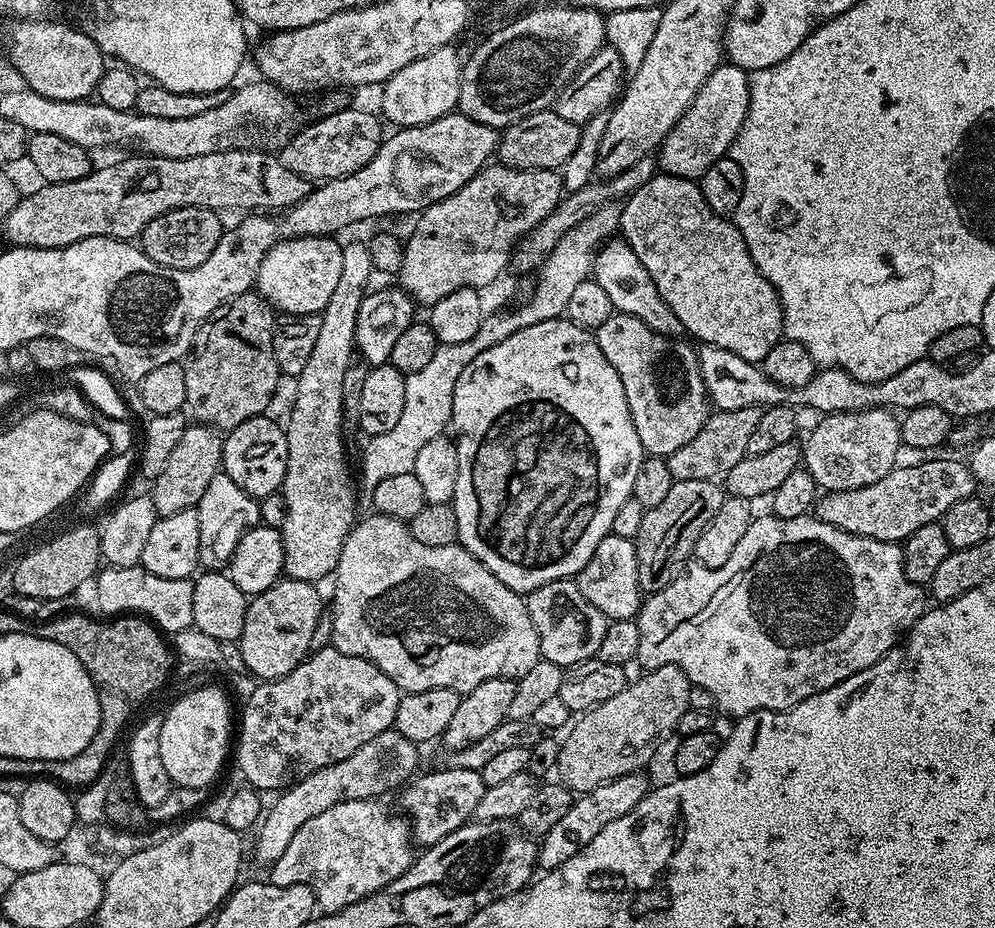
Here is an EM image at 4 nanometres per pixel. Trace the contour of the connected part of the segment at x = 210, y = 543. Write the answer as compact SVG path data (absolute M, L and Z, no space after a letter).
M221 470L214 478L210 478L210 486L206 486L195 509L198 514L200 568L227 569L234 549L238 547L238 542L242 542L242 534L246 534L246 530L255 528L260 523L260 500L246 494L246 490L242 490L242 486L234 482L234 478L230 478Z

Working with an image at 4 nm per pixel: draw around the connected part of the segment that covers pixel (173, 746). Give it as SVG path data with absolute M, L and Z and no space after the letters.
M196 688L178 697L169 706L168 712L163 713L163 717L158 747L166 774L170 774L173 785L177 788L212 786L216 775L224 768L224 759L227 756L229 759L230 741L234 736L234 712L232 716L227 694L220 688Z

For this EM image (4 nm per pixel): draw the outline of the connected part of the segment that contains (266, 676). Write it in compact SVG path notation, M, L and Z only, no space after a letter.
M281 578L262 594L251 597L246 610L246 622L242 622L239 648L245 669L257 681L277 680L294 670L310 653L310 638L318 626L326 604L320 601L320 592L310 580Z

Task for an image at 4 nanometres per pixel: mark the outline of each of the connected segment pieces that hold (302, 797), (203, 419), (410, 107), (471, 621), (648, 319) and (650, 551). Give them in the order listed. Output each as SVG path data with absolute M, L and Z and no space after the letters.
M389 730L378 734L378 738L370 738L362 750L354 750L350 758L342 758L342 762L334 762L334 766L326 766L297 784L283 789L275 797L273 804L258 825L256 836L256 860L264 866L270 866L282 858L282 850L290 846L290 838L310 818L322 814L322 810L330 810L330 806L338 806L338 802L347 800L375 800L384 798L387 792L403 789L417 775L416 763L420 756L417 745L410 742L398 731Z
M249 290L235 296L222 306L216 307L214 314L199 328L191 350L183 360L183 374L186 381L186 394L195 404L199 423L217 430L231 430L242 426L255 416L265 415L272 404L272 395L278 388L282 373L274 358L273 334L275 332L276 314L271 304L259 293Z
M455 45L439 47L425 58L404 66L402 70L386 80L381 87L381 115L398 128L413 128L415 125L426 125L449 112L457 109L460 103L462 56L459 56Z
M371 514L359 521L350 530L346 542L342 546L340 560L336 564L334 581L336 585L332 588L331 614L333 618L333 638L331 647L342 650L342 654L354 654L374 662L382 674L386 674L400 688L401 693L421 692L422 690L434 690L435 688L449 688L458 693L466 693L474 690L474 686L482 686L482 682L490 682L490 678L506 678L517 681L530 666L534 666L542 659L540 654L540 643L538 642L538 630L534 630L534 622L530 622L530 614L525 597L519 592L510 590L474 554L464 549L464 545L457 542L450 546L422 546L412 537L411 527L405 521L395 520L389 516Z
M613 238L601 243L592 262L592 276L606 290L613 309L624 312L628 316L637 316L650 330L669 338L681 335L682 329L678 318L674 318L674 310L666 306L662 294L658 294L658 286L654 286L654 278L646 274L646 266L642 266L642 258L634 254L634 250L623 238Z
M678 480L672 483L664 501L645 511L642 530L634 541L640 592L651 594L662 590L685 567L698 542L698 534L702 534L710 518L718 514L718 506L722 506L725 495L725 489L714 480Z

